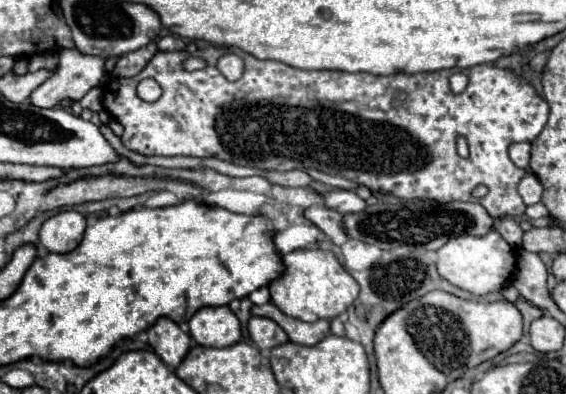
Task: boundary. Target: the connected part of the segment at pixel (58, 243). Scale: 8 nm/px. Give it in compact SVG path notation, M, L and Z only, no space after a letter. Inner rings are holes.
M59 211L51 219L47 219L39 231L39 241L51 253L71 253L79 241L83 239L87 221L77 211Z

